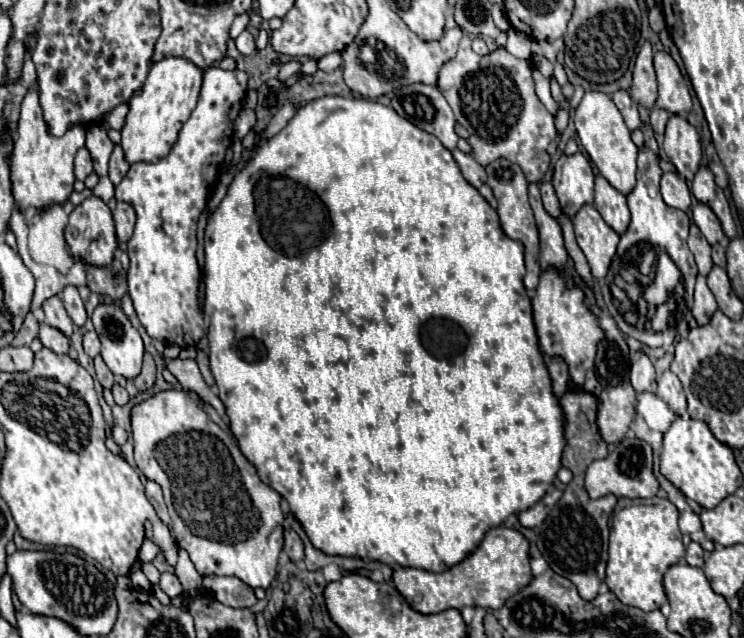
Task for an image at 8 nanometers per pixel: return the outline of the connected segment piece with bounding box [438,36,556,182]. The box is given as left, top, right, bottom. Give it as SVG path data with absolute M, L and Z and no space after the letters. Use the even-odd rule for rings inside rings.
M464 36L456 58L442 66L438 88L454 110L456 122L470 132L468 142L482 166L506 158L522 168L528 182L538 182L550 166L548 142L554 140L556 126L554 116L536 96L532 68L530 60L520 60L504 48L496 48L480 58L470 48L470 38Z

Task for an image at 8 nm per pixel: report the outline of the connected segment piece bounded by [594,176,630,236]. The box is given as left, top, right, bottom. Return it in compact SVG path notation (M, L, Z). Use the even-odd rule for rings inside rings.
M602 176L596 178L596 210L600 212L600 216L604 218L604 222L616 232L616 234L624 234L628 230L628 220L630 220L630 212L626 206L626 198L614 190Z

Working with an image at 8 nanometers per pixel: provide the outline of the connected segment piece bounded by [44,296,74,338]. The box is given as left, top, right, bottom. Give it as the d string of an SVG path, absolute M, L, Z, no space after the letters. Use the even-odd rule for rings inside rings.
M54 296L54 298L50 298L50 300L44 302L44 314L46 314L44 322L46 322L48 326L52 326L52 328L64 332L64 336L68 336L68 338L72 336L74 324L72 324L72 320L70 320L68 314L66 314L60 296Z

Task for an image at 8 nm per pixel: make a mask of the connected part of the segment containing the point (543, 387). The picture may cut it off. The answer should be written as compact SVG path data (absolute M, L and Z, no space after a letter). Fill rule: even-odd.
M322 96L300 106L294 118L286 124L286 128L280 130L274 138L260 144L254 158L234 176L226 196L212 212L204 232L202 276L204 276L204 312L210 316L208 328L210 370L218 386L218 396L226 406L232 434L236 436L236 442L242 454L256 466L260 480L270 488L274 488L290 504L290 512L302 524L314 548L320 548L320 552L332 554L332 556L358 556L358 558L378 560L386 566L412 566L428 572L444 572L454 564L458 564L460 560L464 560L480 544L488 528L500 526L510 514L528 510L544 496L546 488L552 484L556 472L562 466L560 456L564 448L564 418L562 418L562 408L558 404L558 398L552 394L552 382L538 348L538 336L532 322L532 304L522 284L524 272L526 268L524 268L522 242L516 242L502 232L496 210L484 200L484 196L476 188L472 188L464 180L464 176L460 176L460 166L456 164L452 152L446 150L436 136L410 124L406 118L398 116L390 106L384 106L368 98Z

